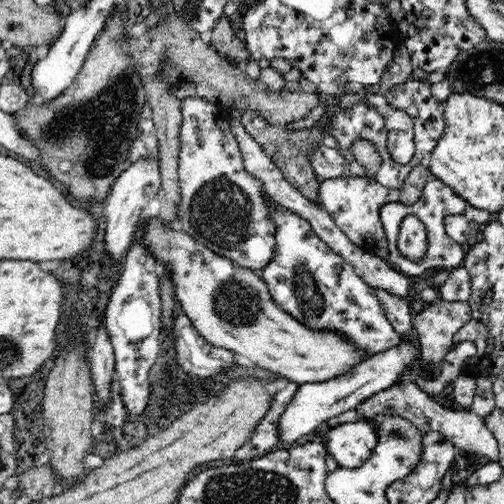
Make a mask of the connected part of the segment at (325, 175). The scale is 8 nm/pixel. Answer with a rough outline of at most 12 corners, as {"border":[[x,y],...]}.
{"border":[[317,145],[312,168],[322,180],[348,177],[340,149]]}

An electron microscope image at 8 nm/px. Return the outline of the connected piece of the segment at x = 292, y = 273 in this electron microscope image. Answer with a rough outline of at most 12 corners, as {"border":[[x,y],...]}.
{"border":[[275,201],[274,302],[369,357],[403,340],[374,293]]}

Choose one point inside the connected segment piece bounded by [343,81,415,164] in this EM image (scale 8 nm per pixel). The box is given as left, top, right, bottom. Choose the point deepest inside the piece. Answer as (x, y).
(398, 124)

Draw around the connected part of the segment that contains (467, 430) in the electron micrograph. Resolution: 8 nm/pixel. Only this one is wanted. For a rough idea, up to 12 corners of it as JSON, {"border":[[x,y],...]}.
{"border":[[414,383],[379,391],[328,419],[332,428],[395,414],[438,431],[461,453],[498,463],[498,441],[478,414],[446,410]]}

